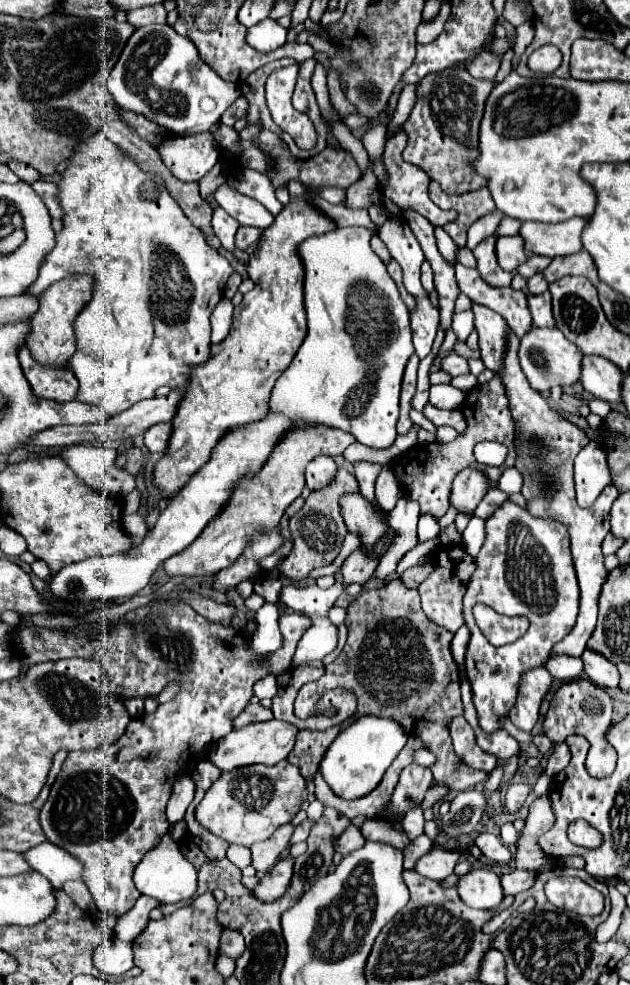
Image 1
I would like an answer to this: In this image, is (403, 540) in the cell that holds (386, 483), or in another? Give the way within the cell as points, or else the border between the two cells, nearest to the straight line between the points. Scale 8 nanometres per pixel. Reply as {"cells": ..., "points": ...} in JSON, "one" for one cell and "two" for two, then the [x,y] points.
{"cells":"two","points":[[385,514],[387,512],[390,512],[396,506],[397,500],[400,499],[400,497],[403,497],[404,495]]}

